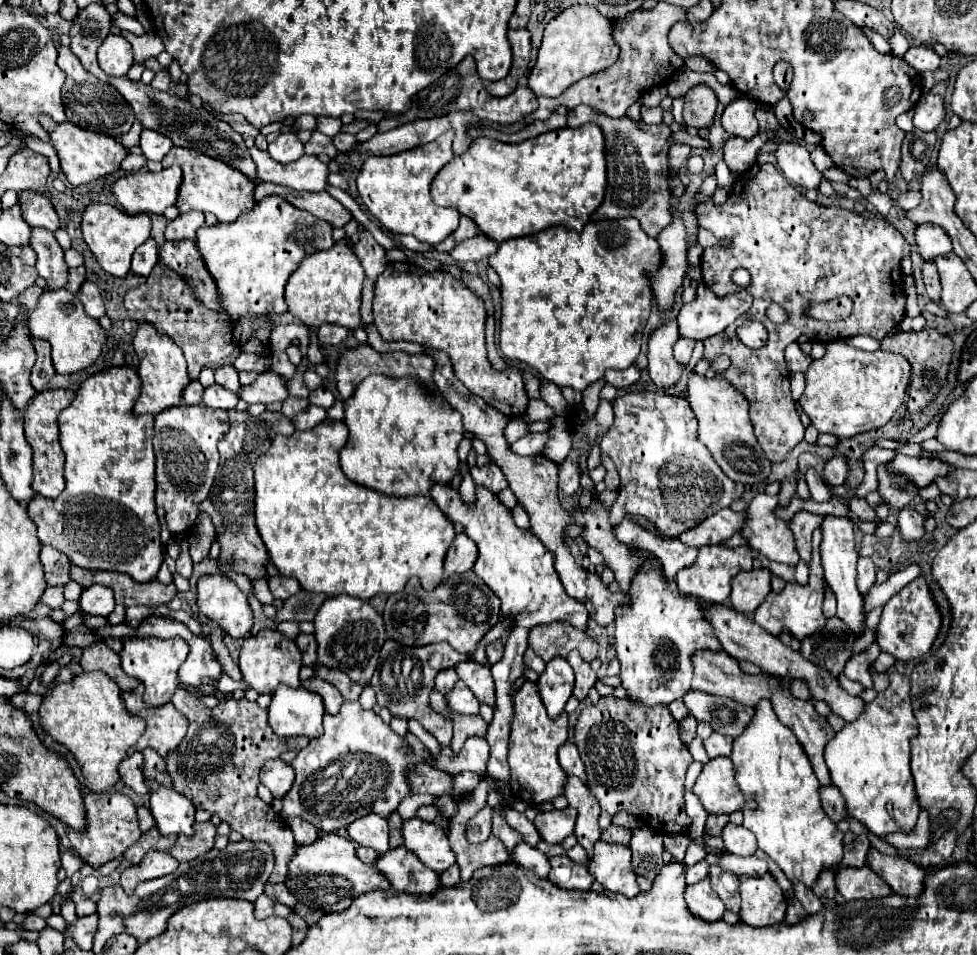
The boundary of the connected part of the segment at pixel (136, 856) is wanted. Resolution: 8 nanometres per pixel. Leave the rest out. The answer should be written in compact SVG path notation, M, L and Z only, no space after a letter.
M152 827L150 831L142 833L142 837L140 837L134 845L130 845L130 849L126 849L124 859L126 859L128 863L132 863L132 865L138 865L140 859L142 859L150 849L156 849L156 851L168 851L174 843L176 843L176 835L164 837L164 835L158 833L158 829Z

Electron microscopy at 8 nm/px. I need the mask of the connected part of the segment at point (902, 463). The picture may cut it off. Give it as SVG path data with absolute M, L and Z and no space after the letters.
M898 455L894 461L888 463L888 469L890 469L890 473L908 477L918 487L928 487L938 477L948 477L954 467L946 465L946 461L938 461L938 459L930 459L930 457Z

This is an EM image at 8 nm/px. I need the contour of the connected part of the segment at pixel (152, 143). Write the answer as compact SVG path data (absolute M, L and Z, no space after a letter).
M142 131L142 137L140 137L140 147L144 151L144 155L150 159L150 161L160 161L172 147L172 141L166 139L162 133L158 131Z

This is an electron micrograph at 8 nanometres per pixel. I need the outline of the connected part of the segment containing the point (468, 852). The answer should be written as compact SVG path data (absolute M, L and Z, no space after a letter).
M452 819L448 823L446 833L450 839L450 847L456 855L456 863L460 867L462 881L470 881L472 873L480 867L504 865L510 861L506 847L496 837L488 837L484 843L472 845L466 839L466 821L462 821L462 819Z

